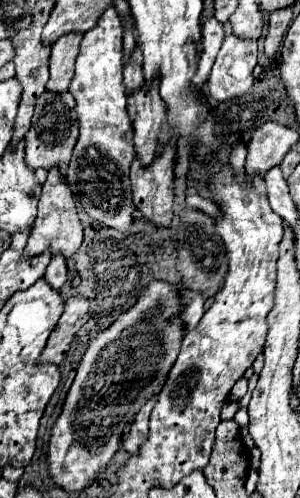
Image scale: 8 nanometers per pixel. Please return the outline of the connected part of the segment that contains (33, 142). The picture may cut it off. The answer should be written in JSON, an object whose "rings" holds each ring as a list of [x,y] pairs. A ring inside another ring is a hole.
{"rings":[[[44,91],[36,101],[36,111],[32,117],[32,127],[26,133],[26,149],[24,149],[24,163],[30,169],[52,169],[58,167],[60,175],[66,175],[72,147],[78,139],[78,117],[74,111],[74,97],[68,93],[50,93]]]}

